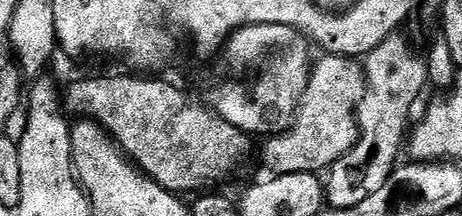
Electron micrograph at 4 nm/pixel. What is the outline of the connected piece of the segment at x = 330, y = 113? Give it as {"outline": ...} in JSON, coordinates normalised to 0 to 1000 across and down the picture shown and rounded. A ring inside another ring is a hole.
{"outline":[[[701,255],[695,269],[673,324],[673,389],[649,477],[649,509],[641,523],[632,583],[574,648],[580,657],[571,671],[571,745],[589,778],[591,806],[699,806],[716,782],[721,745],[740,736],[740,718],[755,708],[779,644],[779,583],[762,597],[762,565],[775,551],[775,505],[762,491],[762,468],[775,468],[771,449],[786,468],[792,435],[779,403],[781,338],[762,338],[762,319],[745,301],[745,264]],[[727,394],[736,394],[736,412],[753,412],[745,486],[710,486],[710,449],[701,449],[701,431],[727,431]]]}

